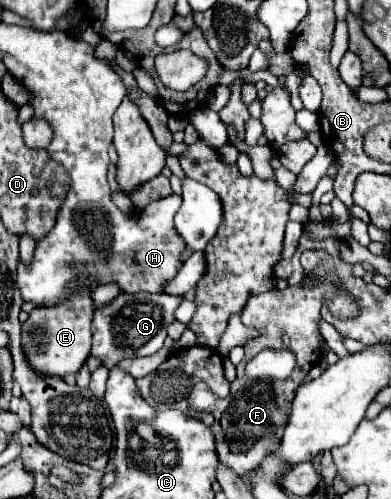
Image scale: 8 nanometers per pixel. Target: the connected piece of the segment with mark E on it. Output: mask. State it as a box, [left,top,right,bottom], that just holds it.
[22,294,96,374]

